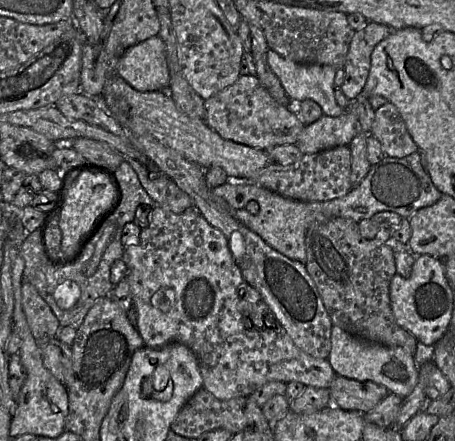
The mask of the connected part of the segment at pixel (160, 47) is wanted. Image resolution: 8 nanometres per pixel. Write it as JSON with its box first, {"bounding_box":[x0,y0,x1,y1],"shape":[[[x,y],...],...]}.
{"bounding_box":[116,35,170,94],"shape":[[[158,35],[129,47],[119,58],[116,73],[138,91],[167,88],[170,94],[165,45]]]}

